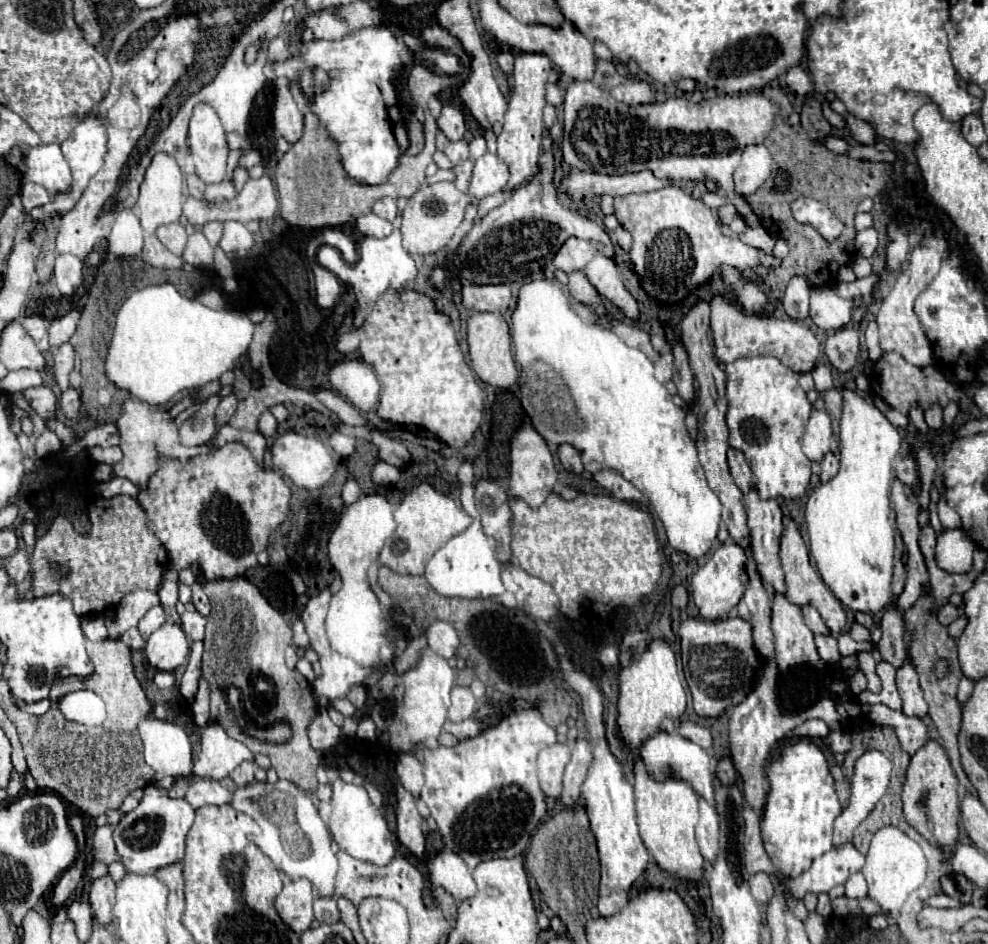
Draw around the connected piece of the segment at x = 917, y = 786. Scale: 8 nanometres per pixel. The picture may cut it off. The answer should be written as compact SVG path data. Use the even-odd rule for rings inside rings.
M928 741L912 757L902 789L902 801L904 801L904 817L908 825L912 825L932 845L944 847L950 853L958 839L958 819L960 819L958 779L952 773L948 755L940 745L940 741Z

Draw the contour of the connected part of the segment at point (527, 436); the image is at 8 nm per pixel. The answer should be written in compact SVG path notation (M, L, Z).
M522 423L520 429L510 439L509 495L524 499L532 509L538 509L546 497L554 491L556 469L552 453L546 441L534 431L530 423Z

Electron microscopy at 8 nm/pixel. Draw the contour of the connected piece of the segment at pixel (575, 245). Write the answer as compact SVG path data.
M570 237L570 239L560 247L560 251L556 253L556 257L554 257L552 263L554 263L556 269L562 269L564 273L582 271L596 253L598 253L596 247L592 247L588 241Z

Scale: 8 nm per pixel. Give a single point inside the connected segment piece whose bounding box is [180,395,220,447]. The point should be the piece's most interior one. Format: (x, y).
(201, 427)

